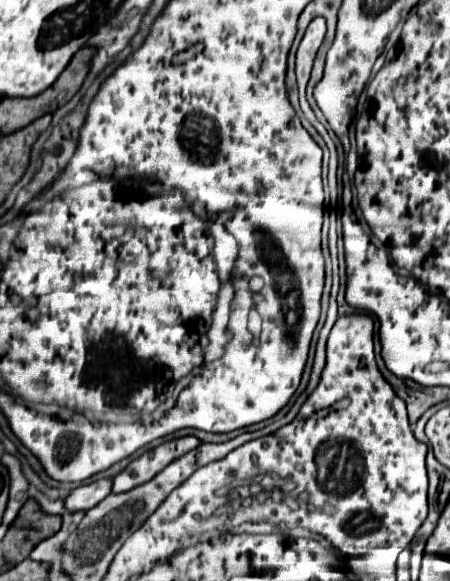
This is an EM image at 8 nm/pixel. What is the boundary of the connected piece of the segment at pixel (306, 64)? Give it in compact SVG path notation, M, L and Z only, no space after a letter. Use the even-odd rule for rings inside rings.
M315 17L307 31L305 31L305 37L297 49L297 85L299 85L299 103L301 103L301 109L305 113L305 117L311 121L311 125L319 131L319 135L325 139L329 151L331 151L331 159L329 159L329 181L333 183L331 189L335 189L335 169L337 169L337 153L335 153L335 145L327 133L327 129L317 121L315 113L311 111L307 99L305 99L305 87L307 87L307 81L309 81L309 75L311 75L311 67L313 67L313 61L315 61L315 55L323 43L323 37L325 37L325 19L323 17Z

